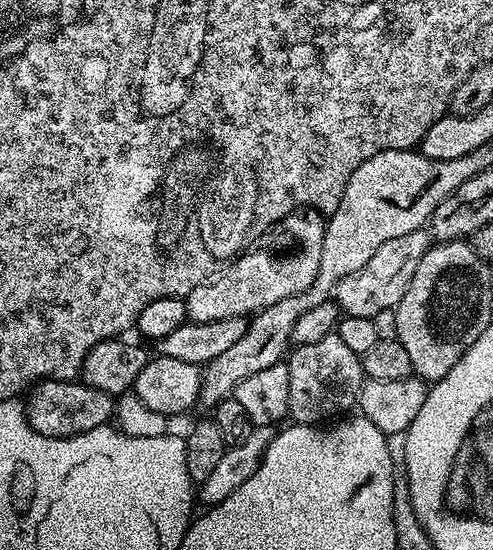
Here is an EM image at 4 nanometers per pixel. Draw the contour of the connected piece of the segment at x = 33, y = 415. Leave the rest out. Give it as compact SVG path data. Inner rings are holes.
M45 379L33 386L26 395L26 418L38 433L55 439L68 439L90 429L109 426L116 414L116 399L102 389L89 387L83 381Z

